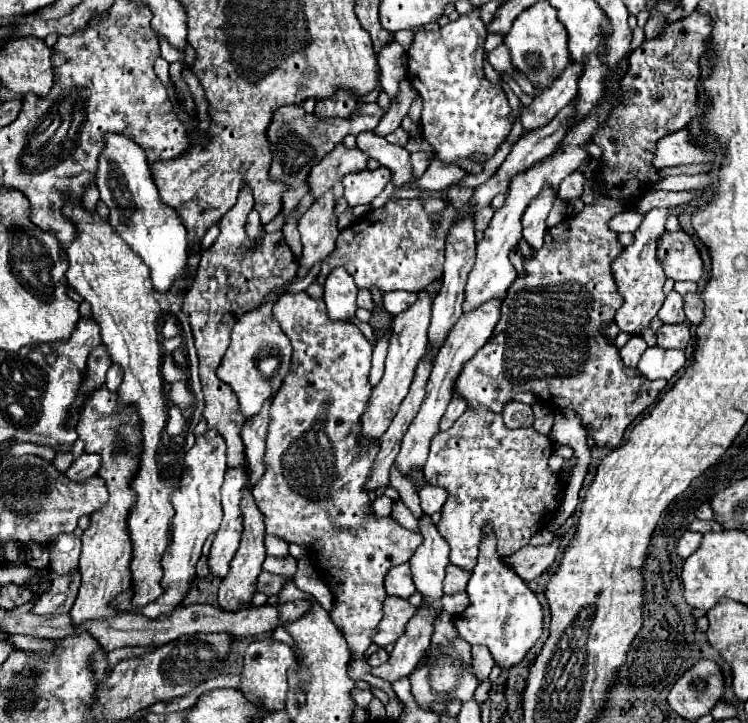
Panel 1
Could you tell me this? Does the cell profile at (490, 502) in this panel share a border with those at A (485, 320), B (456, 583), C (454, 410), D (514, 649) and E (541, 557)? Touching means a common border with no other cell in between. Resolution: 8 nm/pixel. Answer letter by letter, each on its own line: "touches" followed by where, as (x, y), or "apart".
A: touches (429, 449)
B: touches (459, 566)
C: touches (454, 420)
D: touches (481, 539)
E: touches (517, 550)

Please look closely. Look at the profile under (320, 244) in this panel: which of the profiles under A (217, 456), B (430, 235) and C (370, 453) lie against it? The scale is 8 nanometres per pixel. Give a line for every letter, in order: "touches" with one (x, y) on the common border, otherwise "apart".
A: apart
B: touches (334, 248)
C: touches (281, 295)

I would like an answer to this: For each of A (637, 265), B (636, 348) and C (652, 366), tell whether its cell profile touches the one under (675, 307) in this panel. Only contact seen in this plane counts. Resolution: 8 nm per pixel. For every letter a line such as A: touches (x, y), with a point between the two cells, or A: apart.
A: touches (661, 305)
B: apart
C: apart

